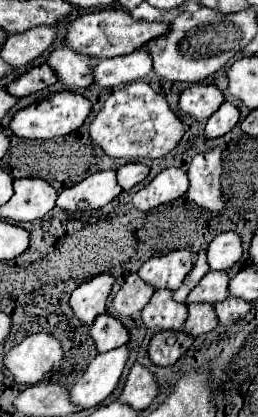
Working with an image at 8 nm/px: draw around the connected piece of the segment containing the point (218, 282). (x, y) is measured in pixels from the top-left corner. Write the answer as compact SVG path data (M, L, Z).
M207 272L201 282L189 292L187 302L209 302L217 304L229 296L227 292L229 276L227 272Z

